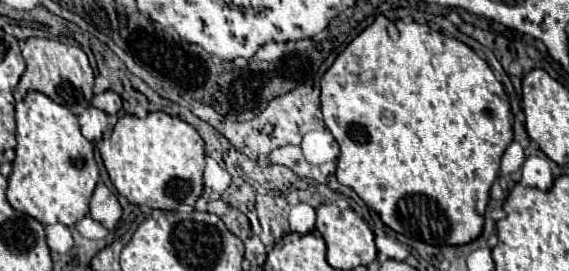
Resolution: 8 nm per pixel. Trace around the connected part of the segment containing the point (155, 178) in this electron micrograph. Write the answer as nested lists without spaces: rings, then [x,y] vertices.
[[[150,112],[146,118],[136,118],[136,116],[122,116],[114,132],[108,140],[98,142],[98,150],[102,156],[102,162],[108,170],[108,176],[114,184],[114,188],[130,202],[136,206],[148,206],[148,208],[158,208],[158,210],[178,210],[180,206],[188,204],[194,206],[196,200],[204,192],[204,140],[200,134],[180,118],[174,118],[166,112]]]

